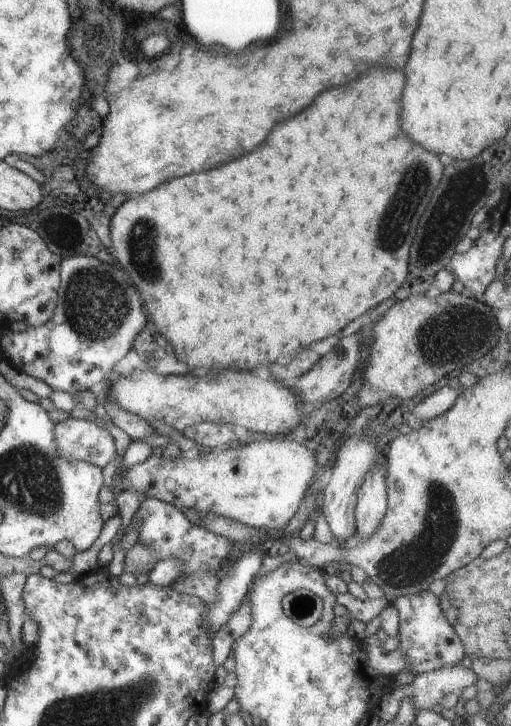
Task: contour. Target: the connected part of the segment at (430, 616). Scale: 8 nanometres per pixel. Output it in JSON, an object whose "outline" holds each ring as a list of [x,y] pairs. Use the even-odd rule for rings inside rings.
{"outline":[[[431,591],[399,596],[390,601],[399,612],[399,649],[408,660],[408,669],[415,675],[460,665],[465,656],[464,645],[452,625],[446,620],[438,597]]]}

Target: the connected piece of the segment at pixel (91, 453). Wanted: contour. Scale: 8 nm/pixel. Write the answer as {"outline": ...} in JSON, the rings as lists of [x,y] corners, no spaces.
{"outline":[[[84,419],[55,423],[55,441],[67,461],[86,461],[103,469],[116,458],[116,446],[108,429]]]}

